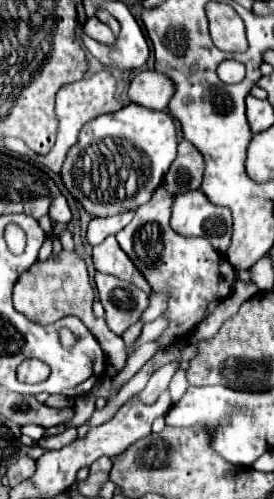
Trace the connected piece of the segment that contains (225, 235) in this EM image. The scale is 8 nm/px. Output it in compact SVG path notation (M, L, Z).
M200 190L176 196L170 224L182 236L206 238L220 254L230 248L232 212L224 206L214 206Z

